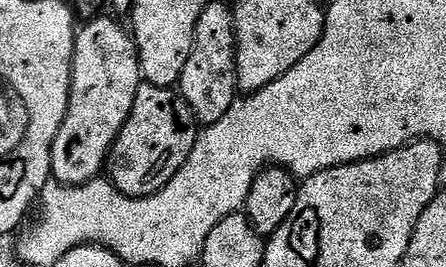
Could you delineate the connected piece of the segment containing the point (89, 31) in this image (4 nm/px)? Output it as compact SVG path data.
M97 18L87 21L79 29L76 38L76 53L72 59L72 93L68 99L68 113L58 130L58 138L52 147L51 179L61 186L79 188L89 184L105 171L110 160L110 153L120 131L130 118L130 110L140 93L142 77L140 74L140 55L136 52L135 43L120 24L112 20Z

